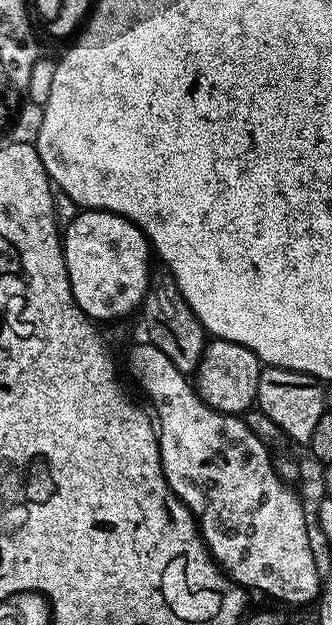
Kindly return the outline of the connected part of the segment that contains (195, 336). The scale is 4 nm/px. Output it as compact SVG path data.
M158 269L150 274L148 291L144 295L140 312L147 333L146 340L159 348L175 367L186 375L196 372L202 352L207 344L207 334L198 321L198 317L187 306L178 285L169 270Z

